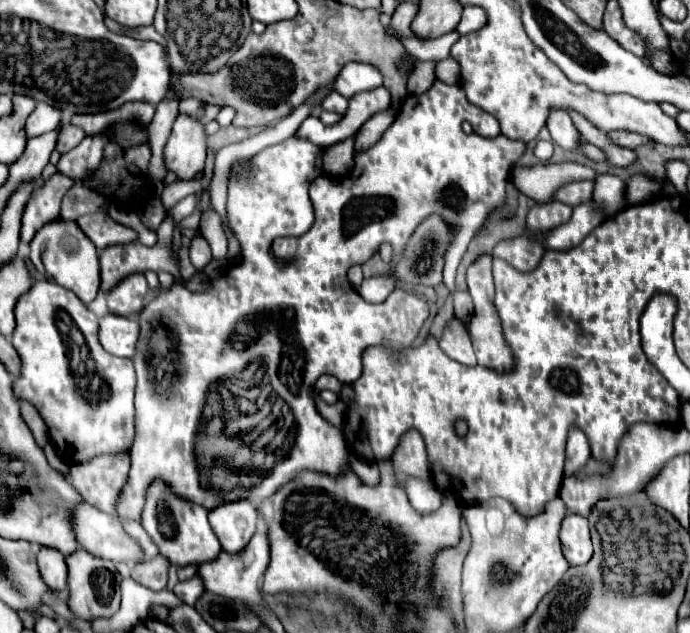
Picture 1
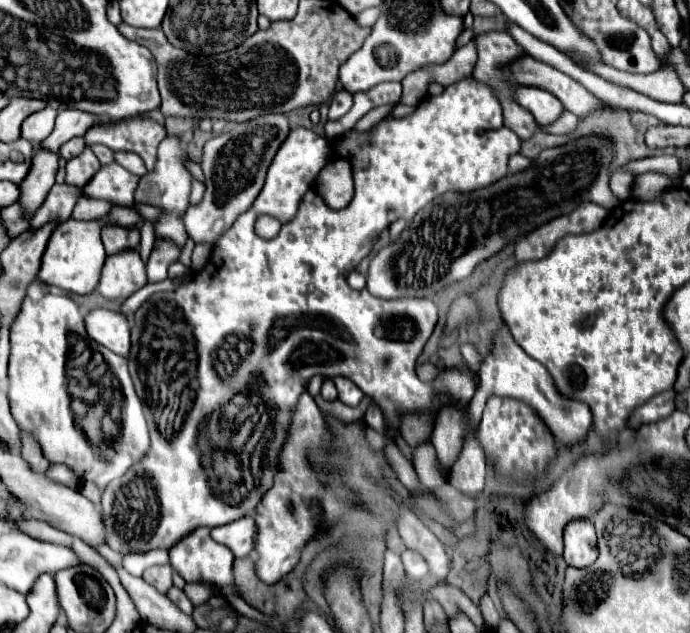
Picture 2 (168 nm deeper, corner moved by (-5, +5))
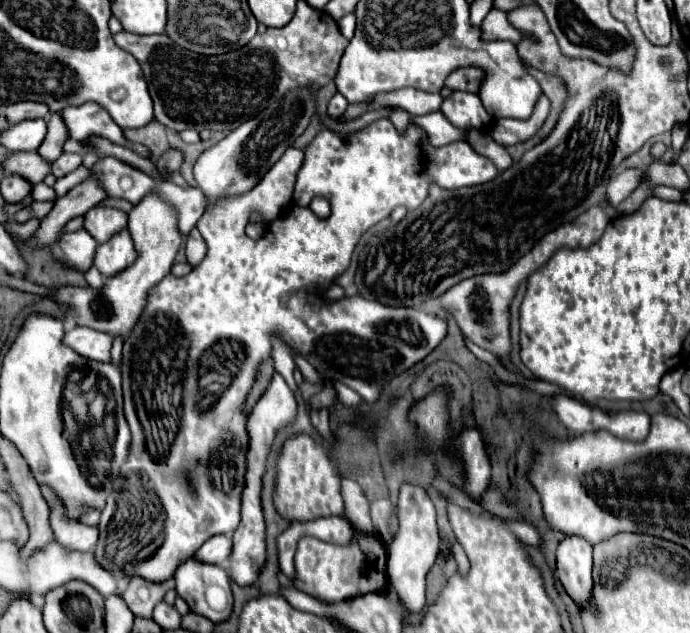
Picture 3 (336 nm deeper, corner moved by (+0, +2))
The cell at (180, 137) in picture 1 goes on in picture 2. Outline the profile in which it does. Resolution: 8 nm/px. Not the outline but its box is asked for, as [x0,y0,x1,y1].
[136,137,192,247]

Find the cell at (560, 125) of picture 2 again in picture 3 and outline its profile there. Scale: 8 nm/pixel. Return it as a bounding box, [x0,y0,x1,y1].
[489,96,551,146]

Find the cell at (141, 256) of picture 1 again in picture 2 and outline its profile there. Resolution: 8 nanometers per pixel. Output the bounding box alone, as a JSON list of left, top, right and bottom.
[102,225,140,255]

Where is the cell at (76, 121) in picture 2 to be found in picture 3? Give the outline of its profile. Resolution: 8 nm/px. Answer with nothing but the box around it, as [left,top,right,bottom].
[61,104,151,158]

